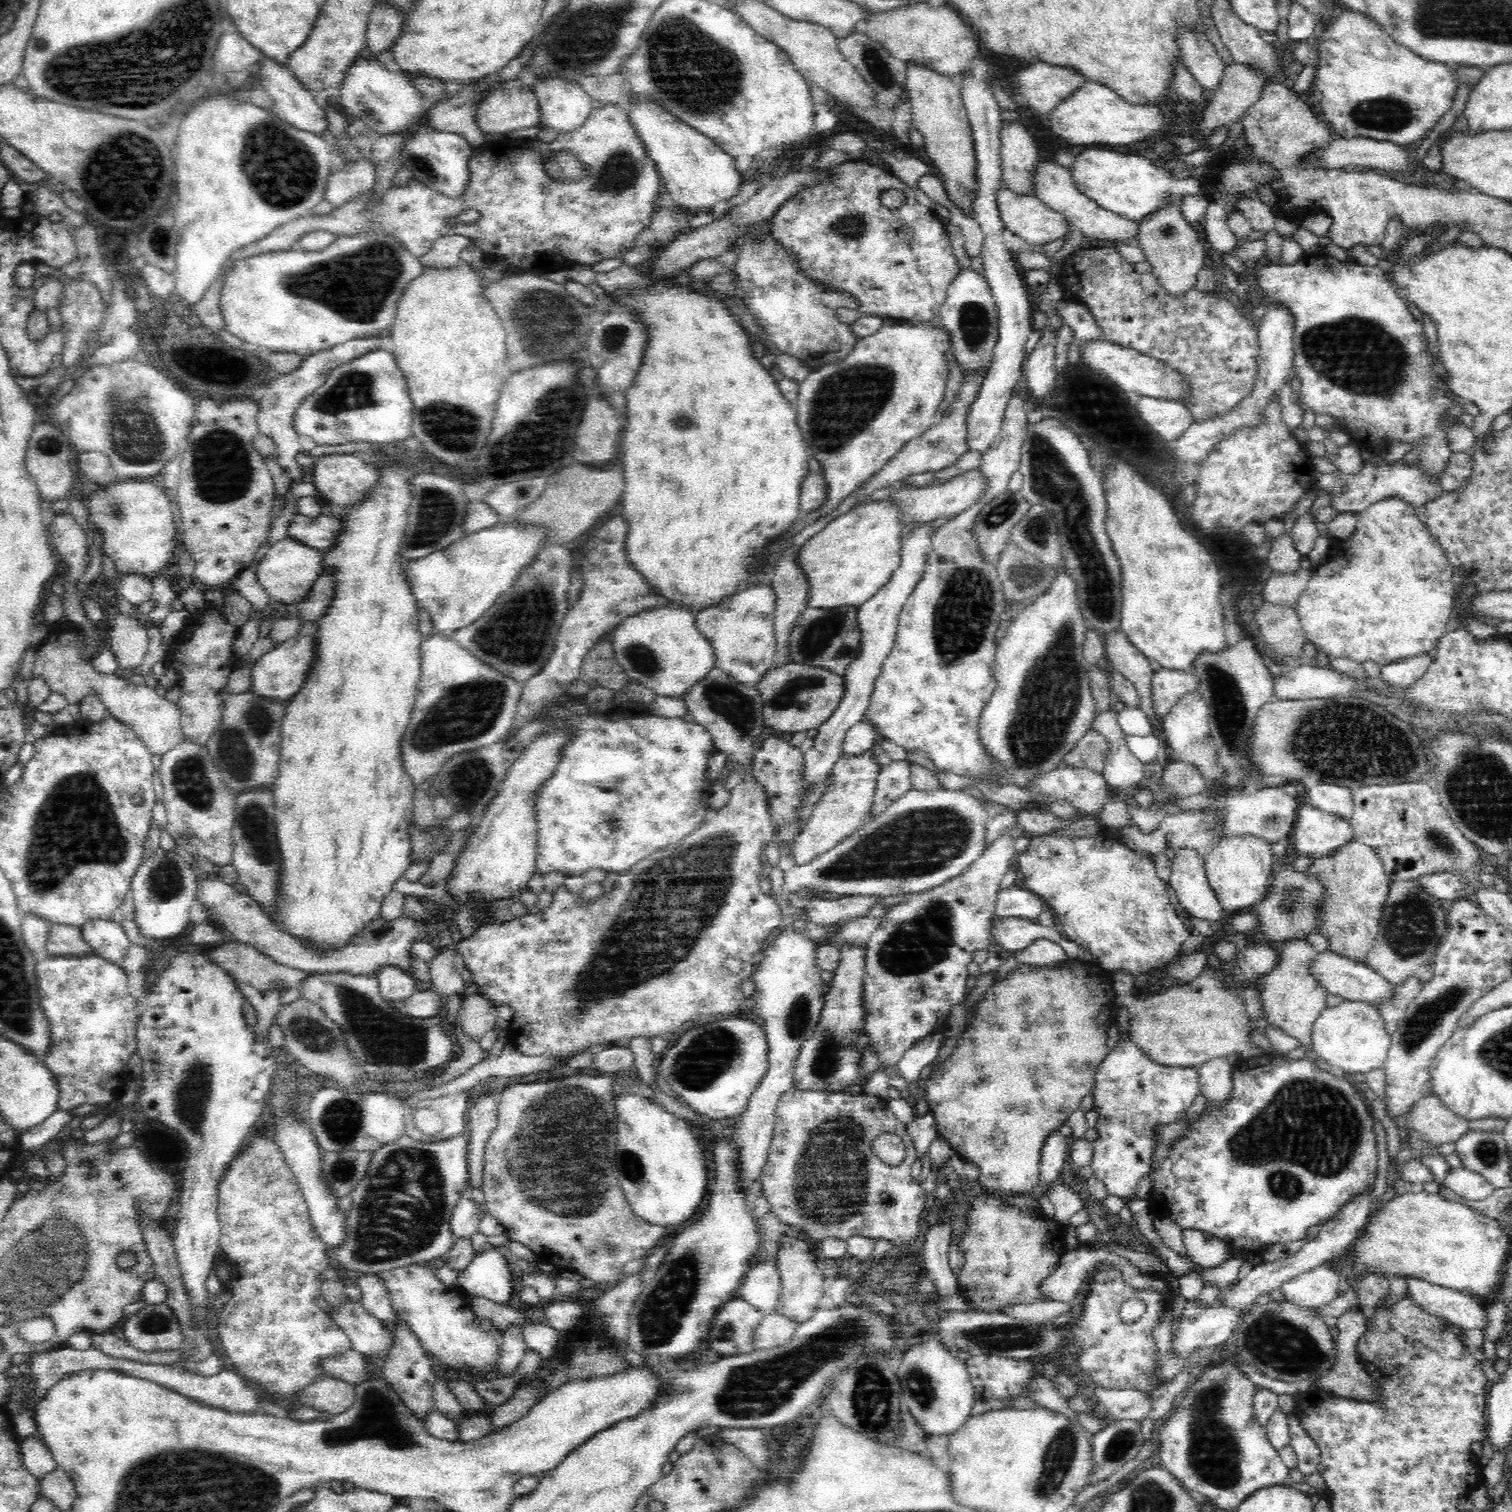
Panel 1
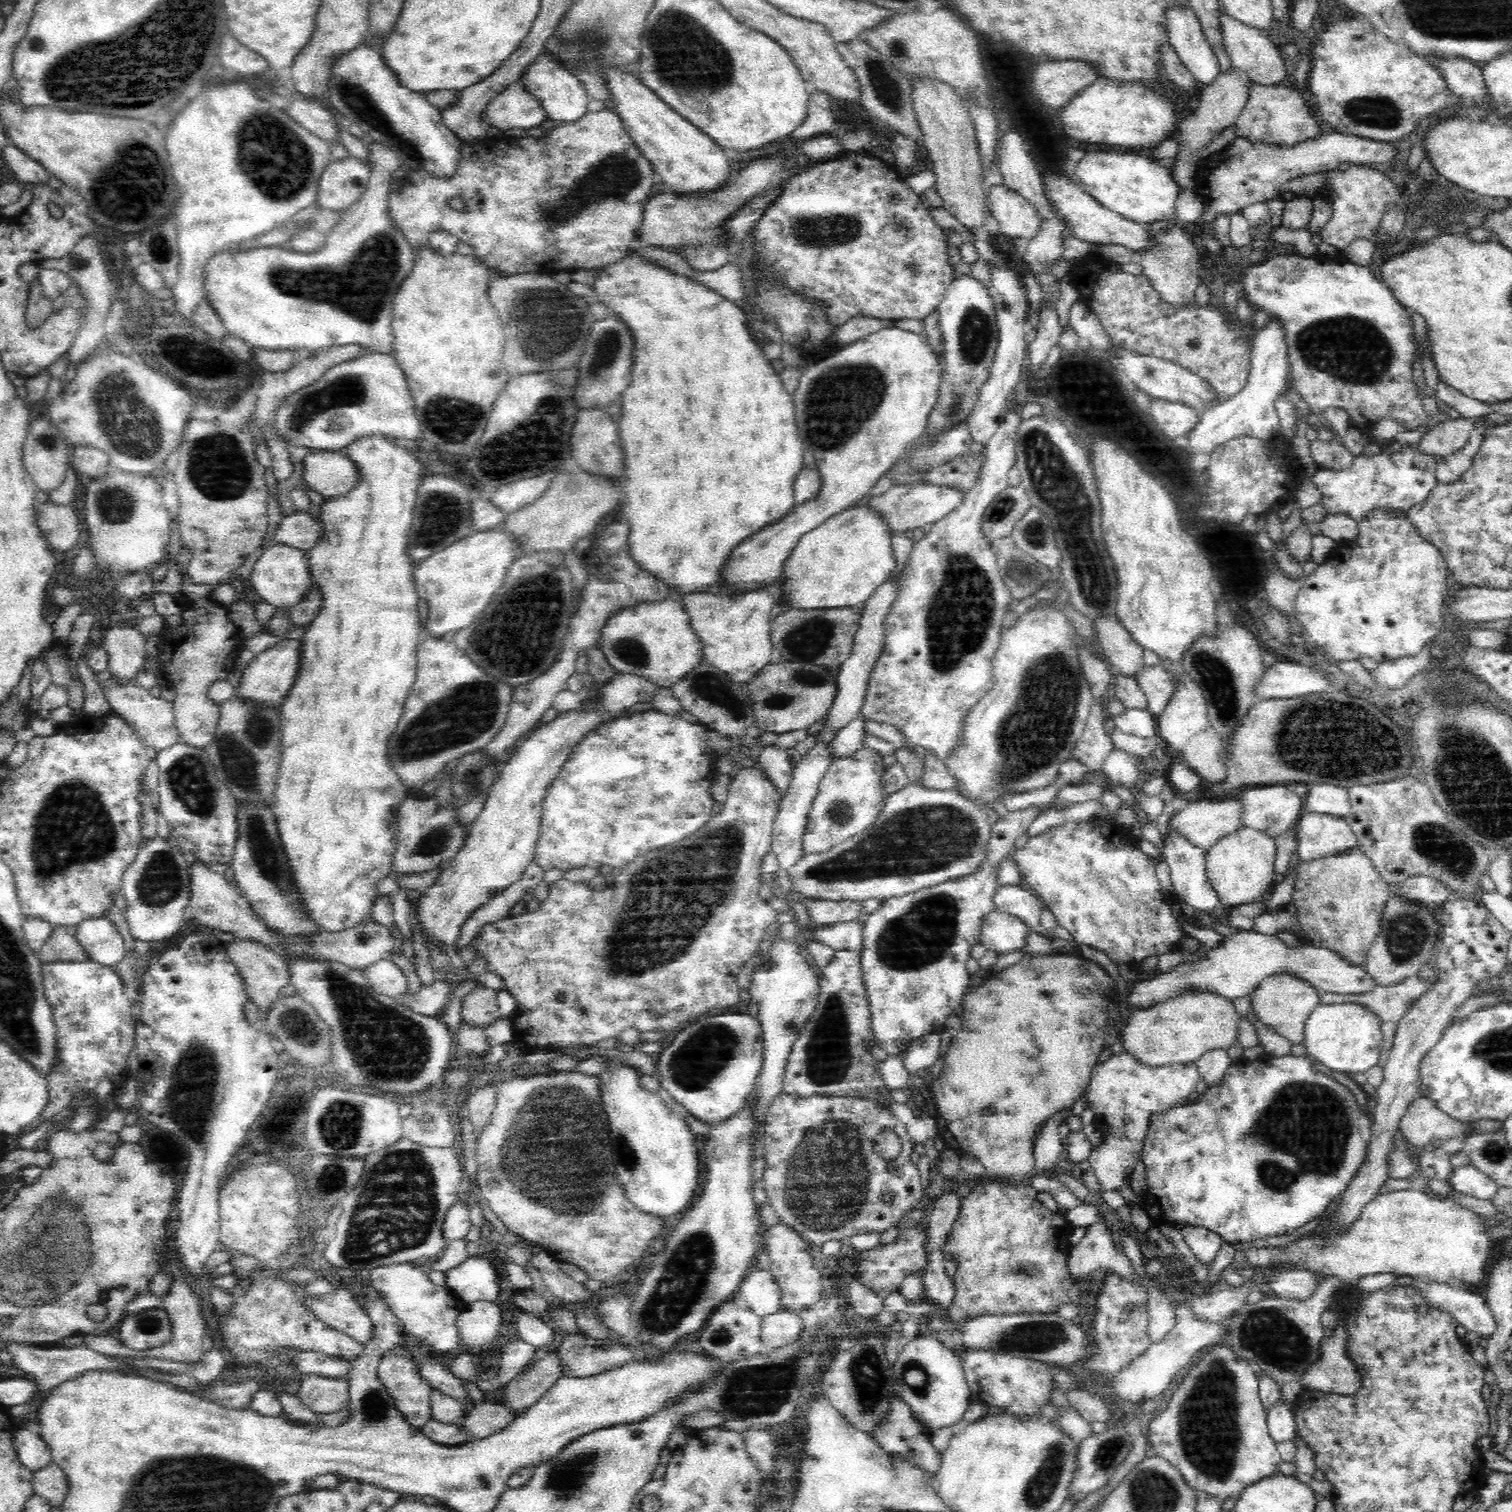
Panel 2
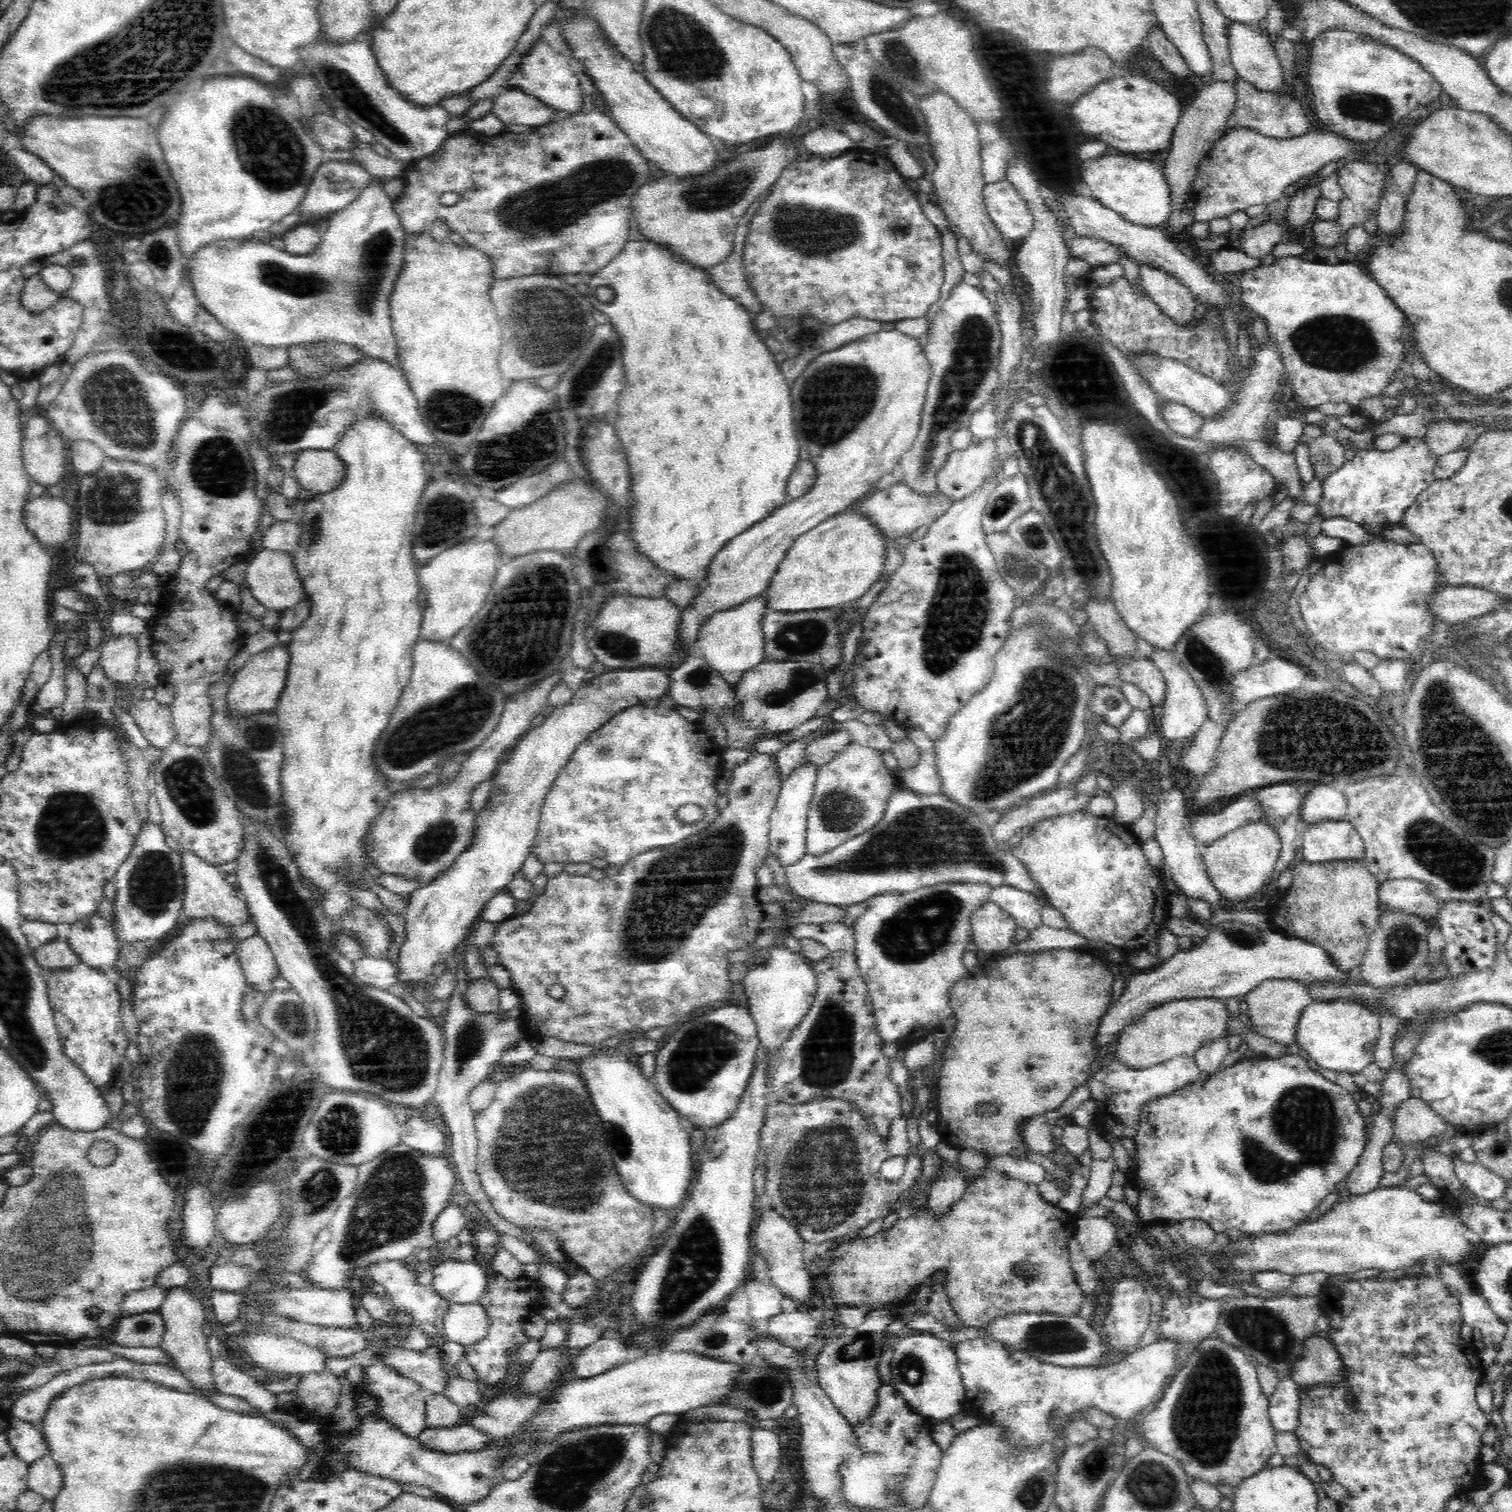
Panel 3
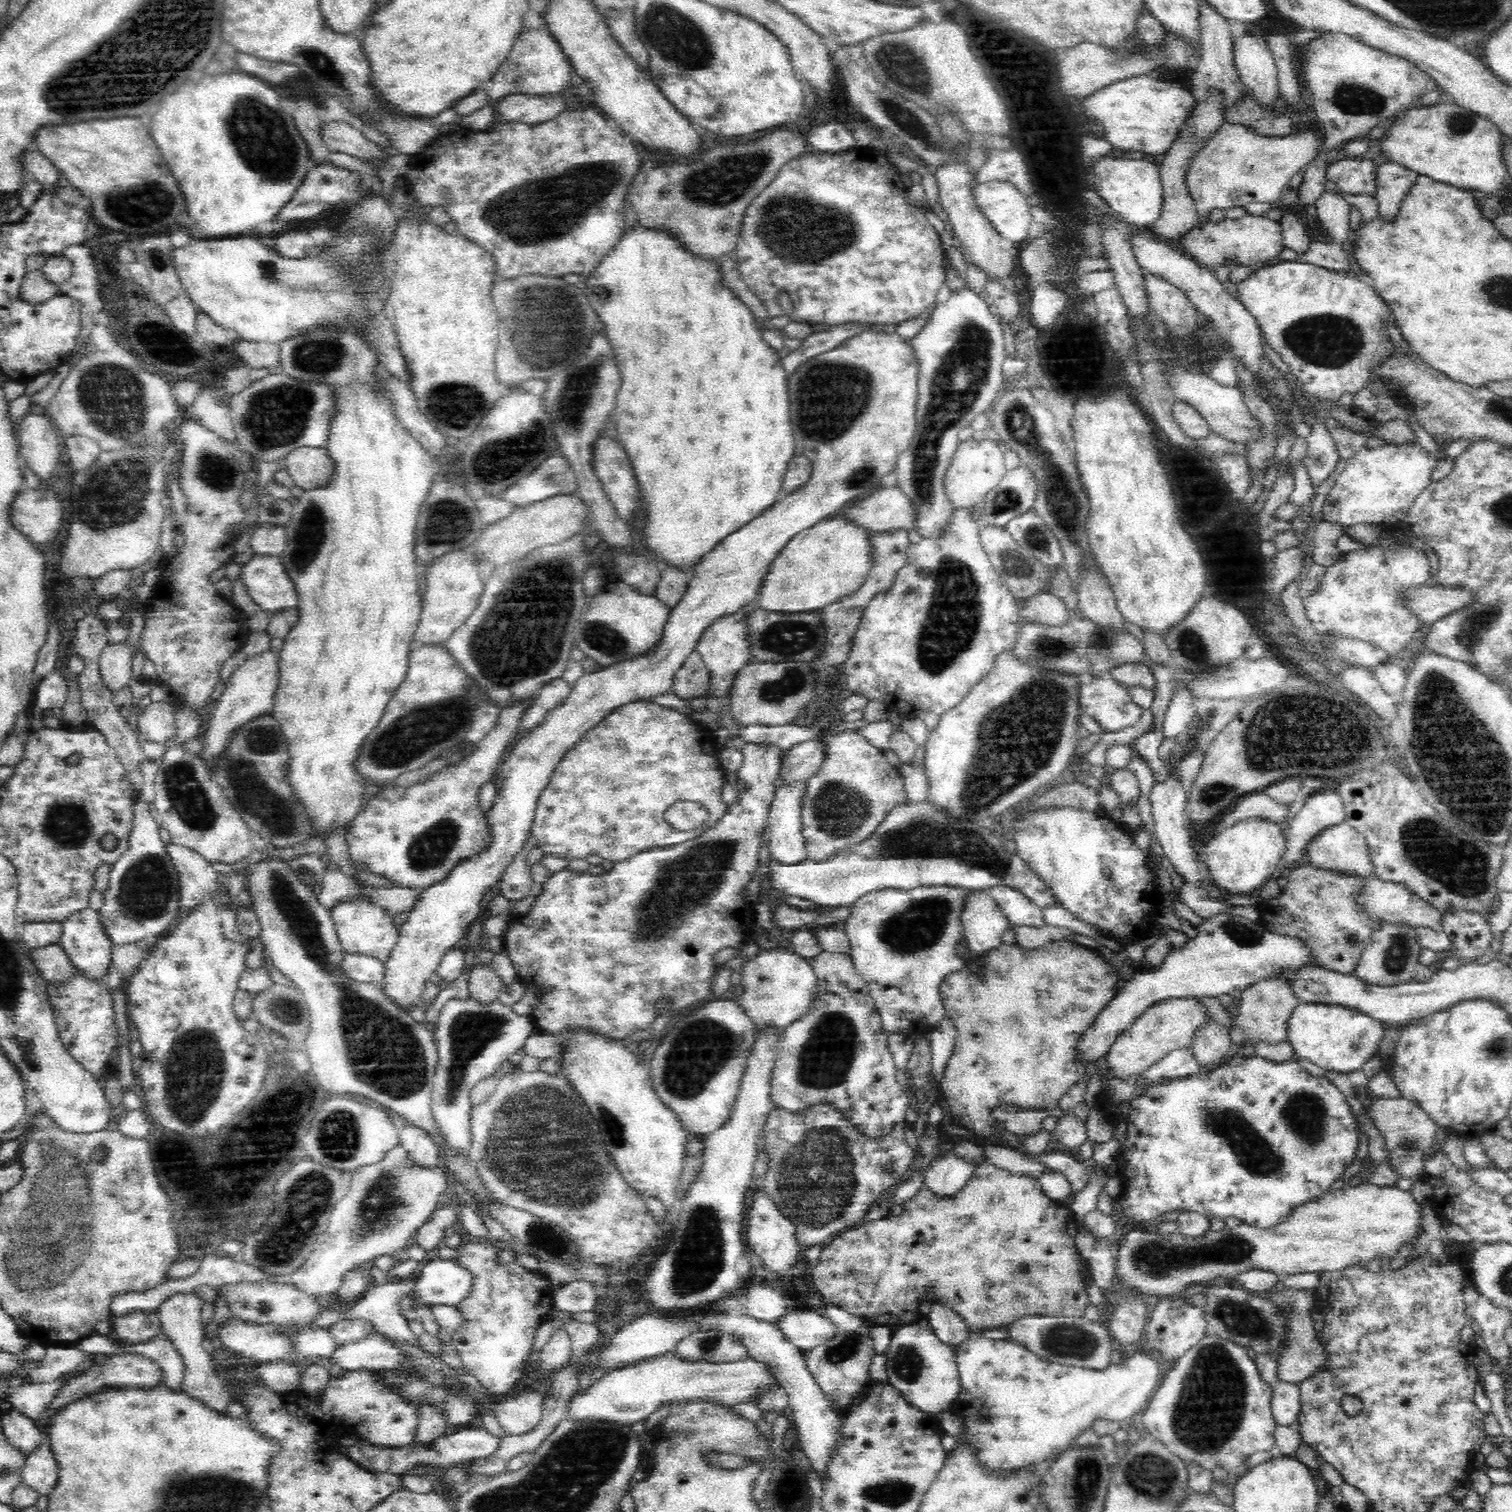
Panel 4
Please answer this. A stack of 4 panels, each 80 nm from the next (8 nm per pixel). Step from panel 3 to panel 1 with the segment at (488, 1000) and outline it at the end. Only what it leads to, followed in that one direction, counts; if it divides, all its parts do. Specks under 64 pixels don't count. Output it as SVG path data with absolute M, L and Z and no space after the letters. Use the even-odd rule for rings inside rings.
M472 993L465 996L462 1002L457 1024L464 1034L479 1041L486 1032L494 1028L498 1013L498 1007L494 1007L483 994Z

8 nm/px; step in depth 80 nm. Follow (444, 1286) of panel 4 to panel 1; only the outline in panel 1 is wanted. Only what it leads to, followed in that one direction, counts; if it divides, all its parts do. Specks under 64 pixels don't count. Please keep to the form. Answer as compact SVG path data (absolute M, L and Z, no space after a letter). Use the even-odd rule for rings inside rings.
M494 1248L482 1250L468 1264L468 1268L458 1271L458 1287L464 1291L464 1301L468 1301L474 1297L484 1297L498 1304L508 1305L514 1288L514 1274L510 1270L510 1264L506 1256L502 1255Z

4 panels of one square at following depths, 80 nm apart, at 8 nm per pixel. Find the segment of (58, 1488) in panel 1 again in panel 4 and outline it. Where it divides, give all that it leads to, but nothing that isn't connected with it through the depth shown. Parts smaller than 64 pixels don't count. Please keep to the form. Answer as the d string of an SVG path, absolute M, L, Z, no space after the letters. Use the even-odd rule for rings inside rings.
M44 1440L30 1456L26 1456L20 1476L26 1485L41 1495L49 1495L56 1489L59 1466L47 1440Z

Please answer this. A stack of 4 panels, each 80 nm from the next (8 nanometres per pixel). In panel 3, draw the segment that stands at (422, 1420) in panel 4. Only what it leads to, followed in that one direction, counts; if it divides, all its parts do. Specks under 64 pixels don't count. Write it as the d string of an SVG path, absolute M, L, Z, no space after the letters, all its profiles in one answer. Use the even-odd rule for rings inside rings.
M432 1394L426 1397L427 1428L452 1428L465 1421L465 1410L444 1394Z

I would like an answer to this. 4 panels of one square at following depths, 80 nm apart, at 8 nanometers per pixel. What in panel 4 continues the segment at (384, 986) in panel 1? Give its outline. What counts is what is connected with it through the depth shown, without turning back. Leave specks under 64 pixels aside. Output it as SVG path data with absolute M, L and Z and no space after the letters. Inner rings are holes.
M345 953L342 958L342 971L352 981L378 983L382 985L386 965L372 956Z

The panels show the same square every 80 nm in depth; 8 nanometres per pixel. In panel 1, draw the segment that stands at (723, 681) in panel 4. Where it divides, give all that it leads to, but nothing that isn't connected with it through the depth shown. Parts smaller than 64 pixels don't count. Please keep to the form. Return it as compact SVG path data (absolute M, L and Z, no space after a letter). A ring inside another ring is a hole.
M772 586L751 587L694 614L698 630L712 643L716 667L736 682L758 683L773 667L777 651L774 614L777 598Z

